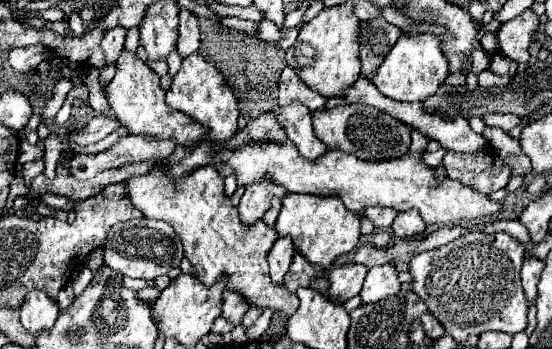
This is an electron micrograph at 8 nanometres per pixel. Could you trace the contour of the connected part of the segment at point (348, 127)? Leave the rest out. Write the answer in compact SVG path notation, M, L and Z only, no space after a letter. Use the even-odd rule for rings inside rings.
M342 104L330 110L322 108L312 114L312 124L316 136L328 148L354 154L360 160L380 162L388 158L398 158L404 156L410 146L410 130L406 128L406 124L394 120L392 116L384 116L384 112L376 112L376 108L364 104Z

